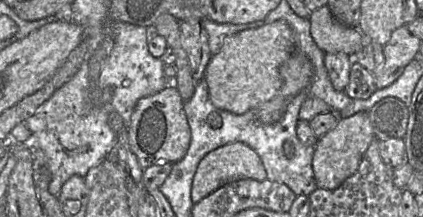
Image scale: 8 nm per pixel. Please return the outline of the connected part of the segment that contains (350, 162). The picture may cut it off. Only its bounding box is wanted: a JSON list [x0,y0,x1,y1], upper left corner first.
[312,112,374,190]

